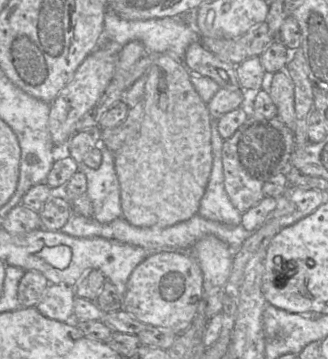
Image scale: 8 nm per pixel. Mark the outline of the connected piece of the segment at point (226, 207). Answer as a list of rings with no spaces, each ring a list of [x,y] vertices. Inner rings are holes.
[[[211,117],[211,146],[213,163],[210,176],[199,202],[198,214],[205,219],[229,225],[241,224],[241,213],[230,202],[224,189],[222,146],[224,139],[217,129],[218,119]]]

